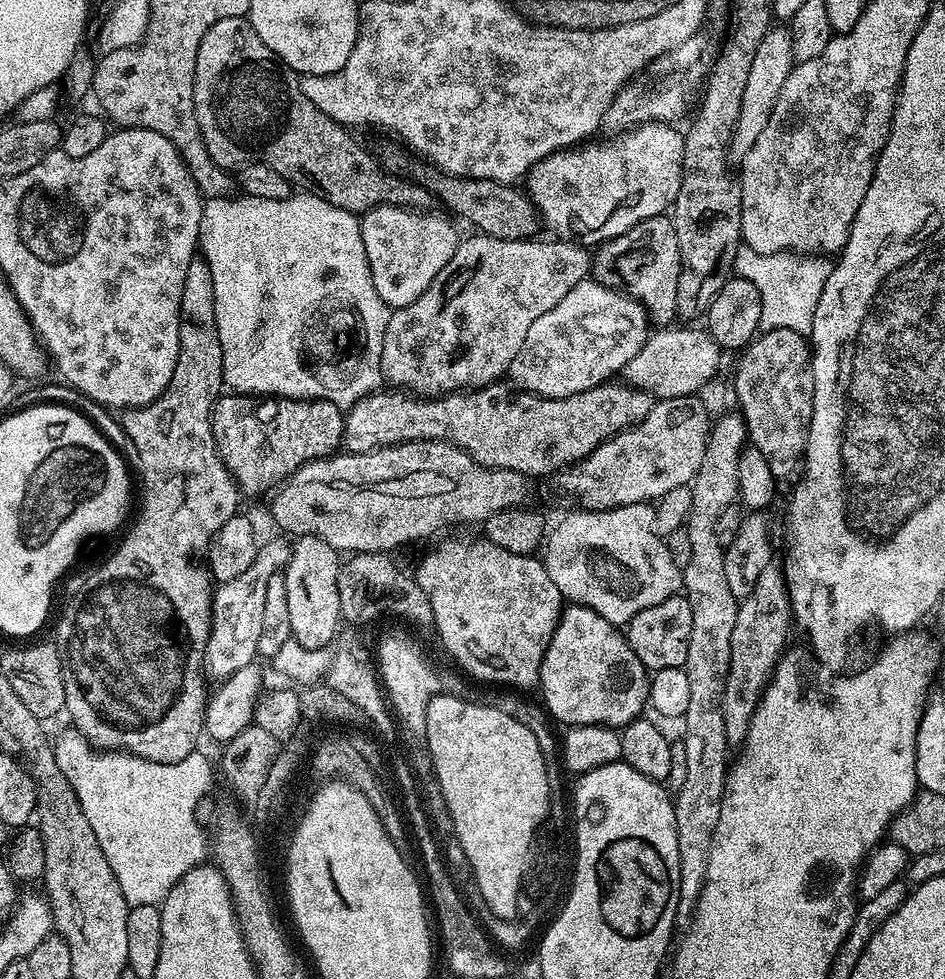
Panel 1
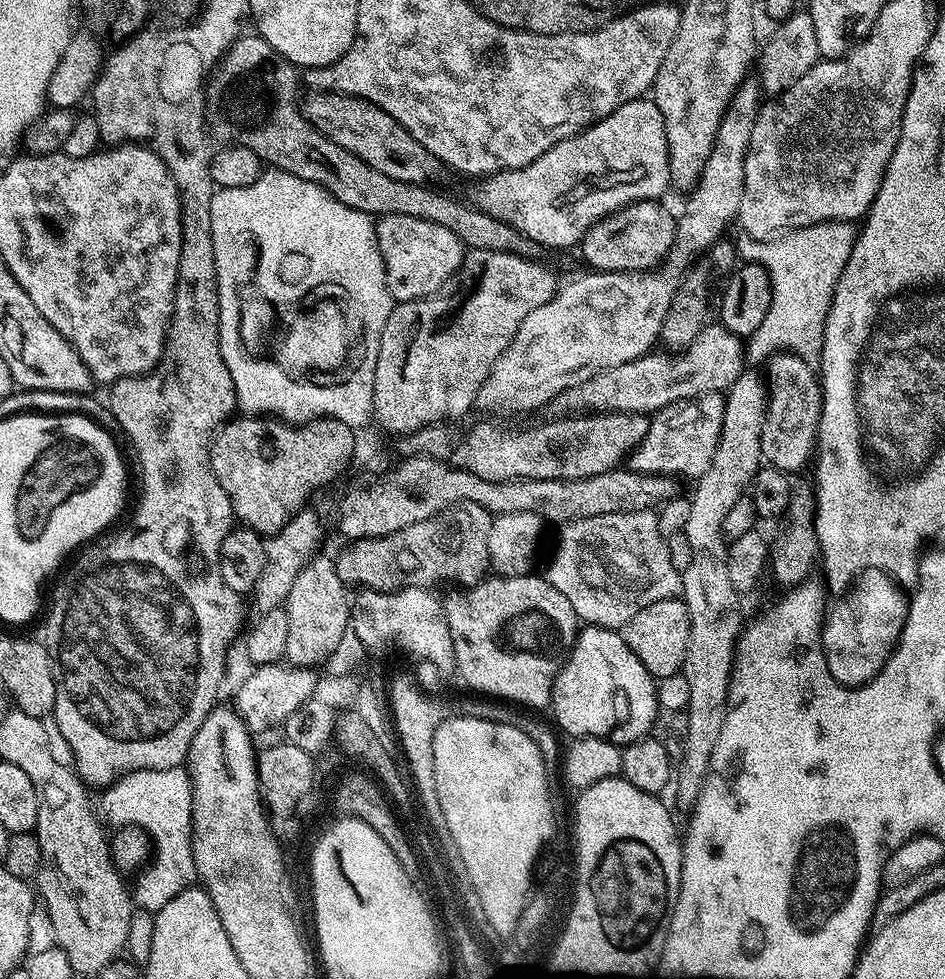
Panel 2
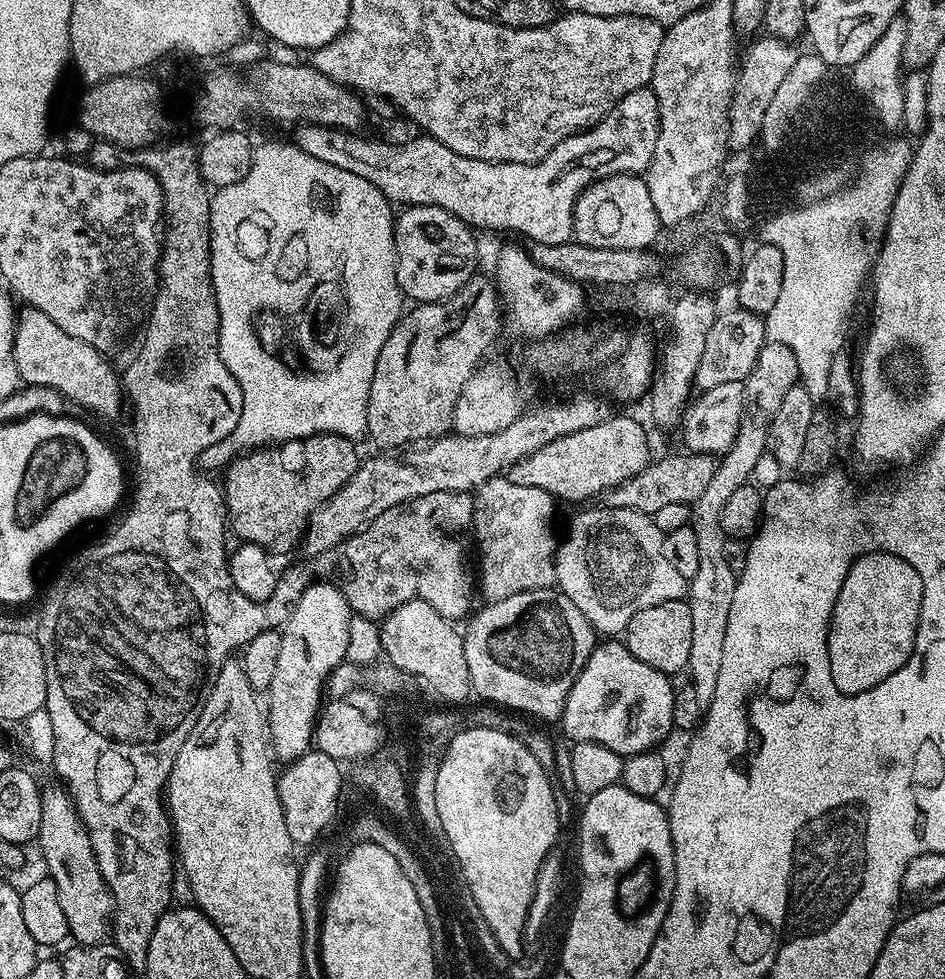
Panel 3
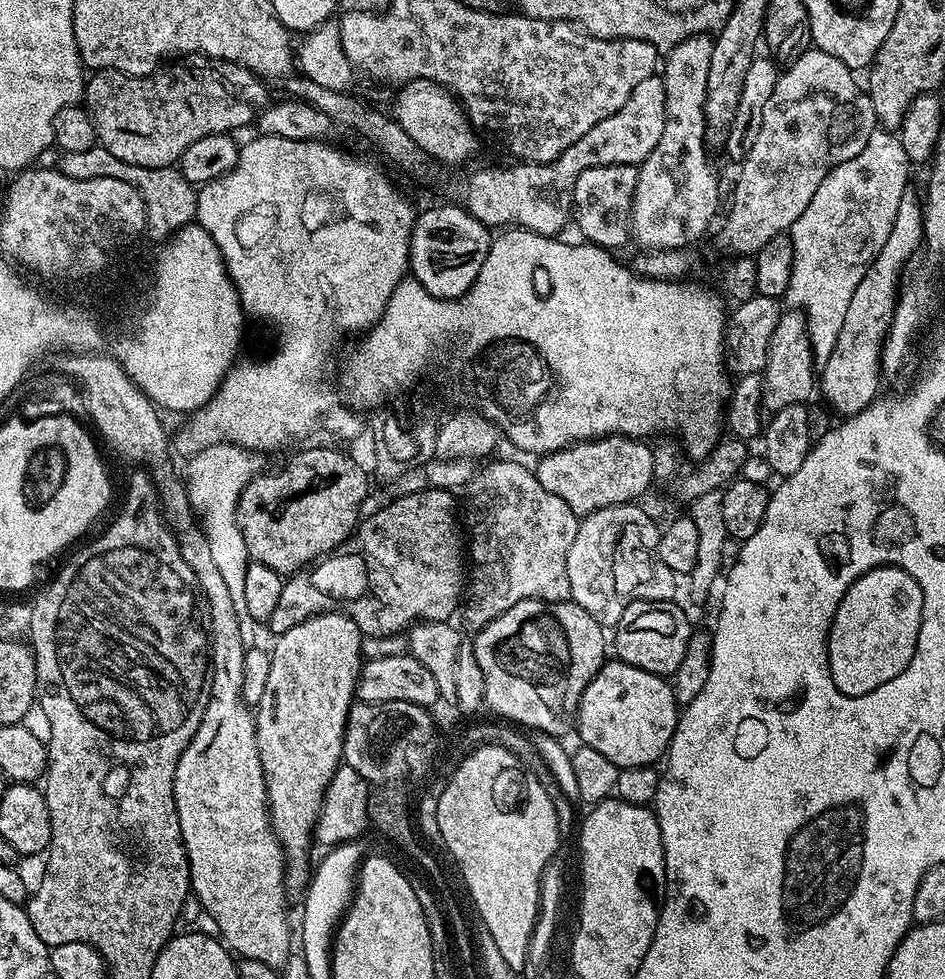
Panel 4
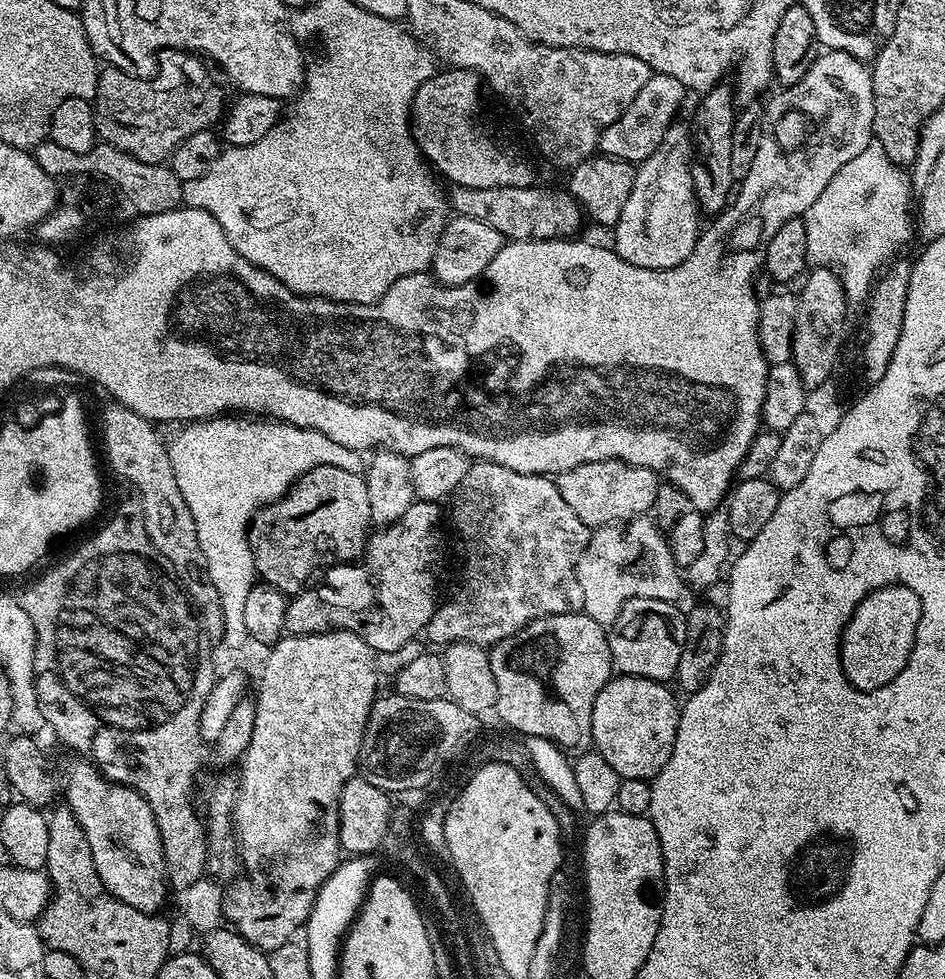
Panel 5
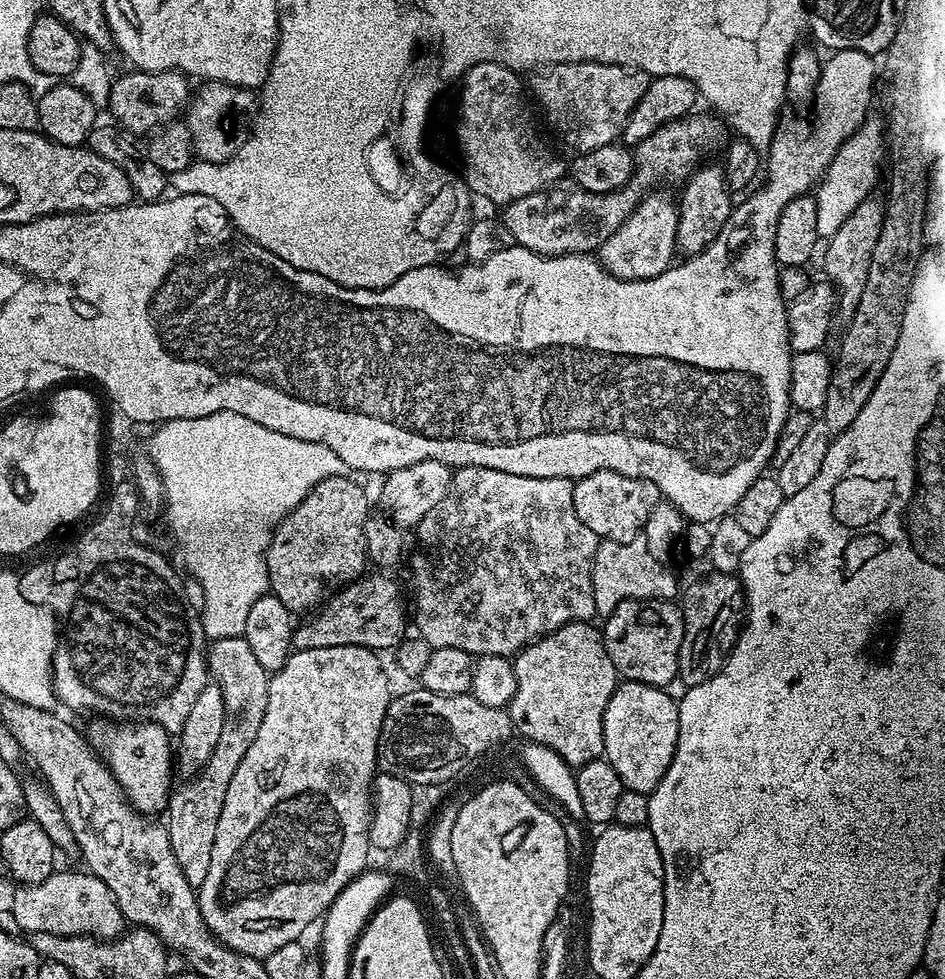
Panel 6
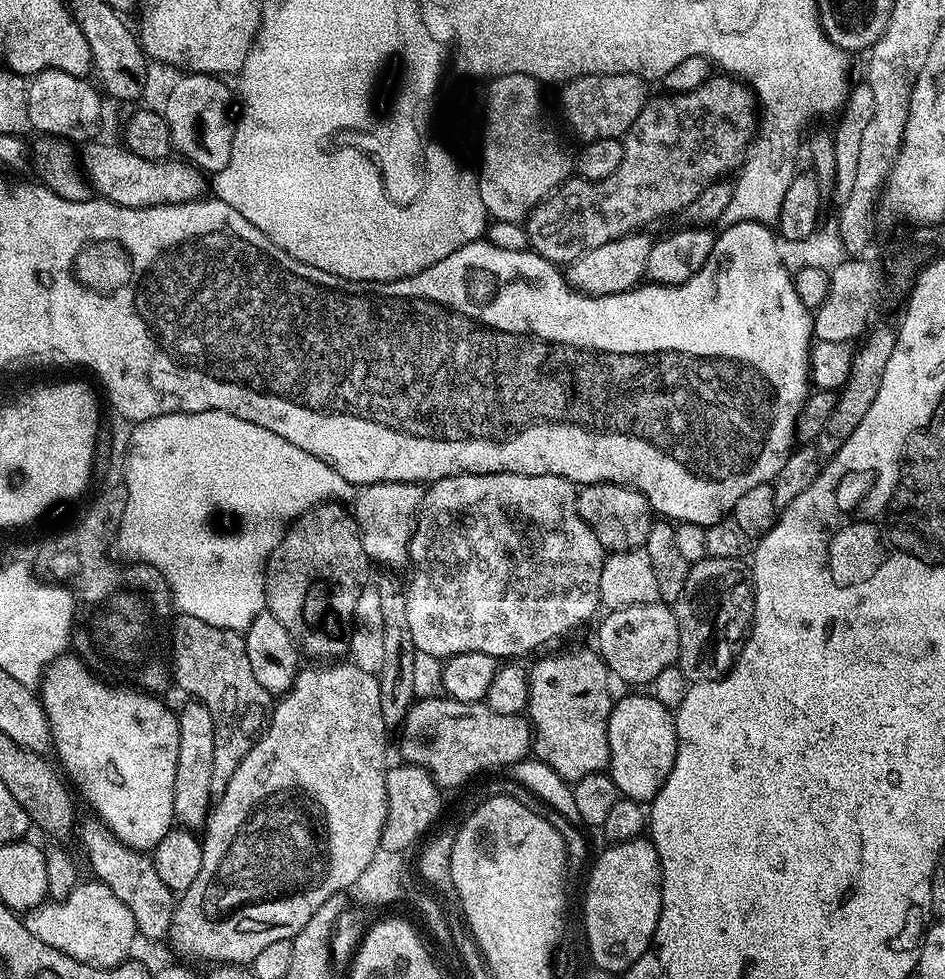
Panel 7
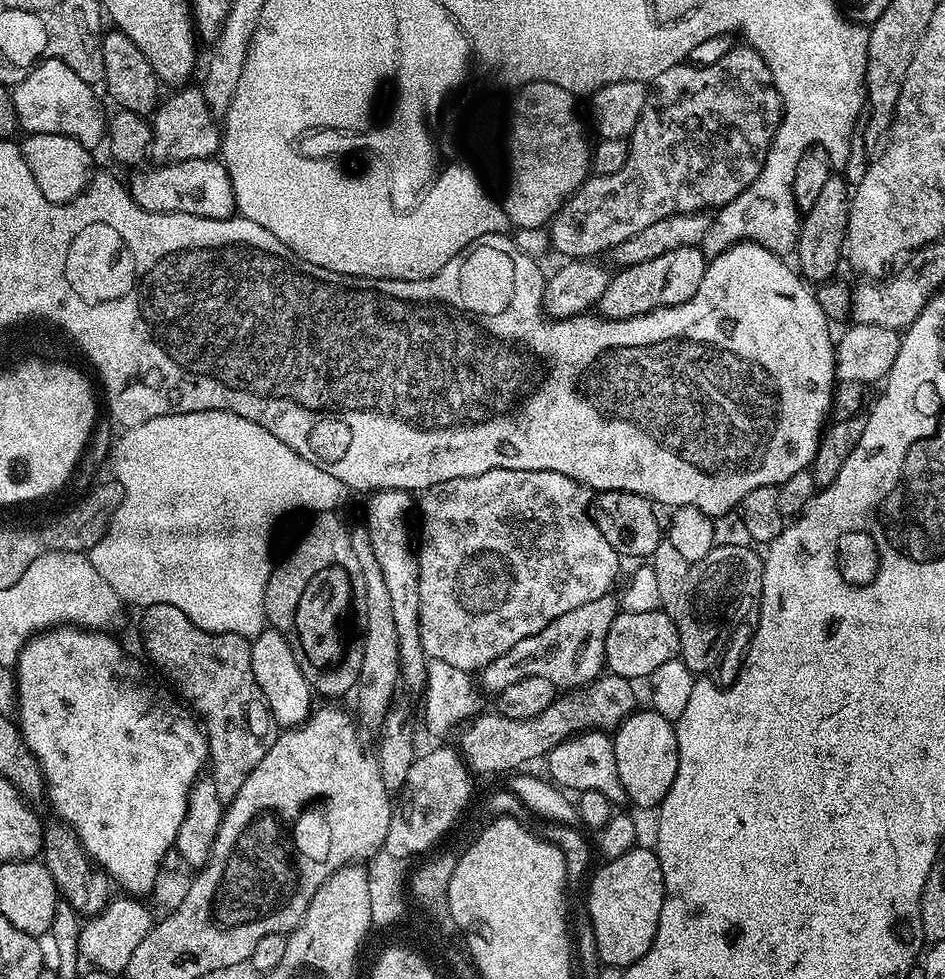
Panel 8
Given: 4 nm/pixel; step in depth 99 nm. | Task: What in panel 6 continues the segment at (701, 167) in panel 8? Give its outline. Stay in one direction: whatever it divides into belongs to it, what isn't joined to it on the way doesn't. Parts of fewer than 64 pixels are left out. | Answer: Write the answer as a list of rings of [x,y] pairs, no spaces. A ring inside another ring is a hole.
[[[693,111],[680,120],[674,120],[654,130],[650,138],[635,145],[632,176],[628,185],[616,192],[591,192],[579,188],[575,182],[568,182],[565,188],[549,186],[503,205],[502,219],[506,230],[510,230],[513,241],[519,247],[540,256],[595,253],[624,225],[626,218],[630,218],[630,214],[649,192],[664,186],[660,184],[683,185],[684,181],[701,167],[702,161],[708,158],[703,156],[708,156],[716,147],[721,147],[721,121],[707,111],[700,111]]]

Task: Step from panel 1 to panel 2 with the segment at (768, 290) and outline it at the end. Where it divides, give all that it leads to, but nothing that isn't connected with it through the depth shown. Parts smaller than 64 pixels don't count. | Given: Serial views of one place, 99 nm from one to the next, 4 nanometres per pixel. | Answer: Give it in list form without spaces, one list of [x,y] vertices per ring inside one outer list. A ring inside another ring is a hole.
[[[831,220],[793,228],[766,240],[755,240],[741,231],[735,235],[737,257],[749,264],[761,264],[772,283],[770,310],[766,310],[762,326],[747,339],[745,363],[756,366],[777,351],[792,352],[811,364],[819,363],[826,314],[832,305],[838,278],[842,278],[842,270],[856,245],[857,225],[847,220]]]

